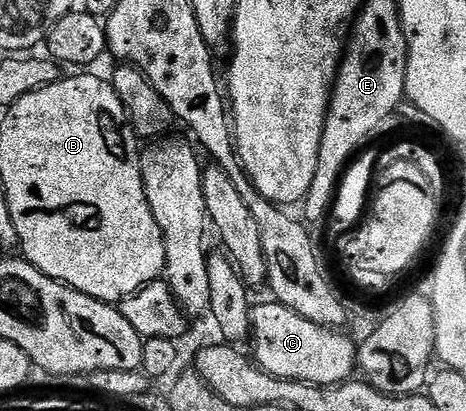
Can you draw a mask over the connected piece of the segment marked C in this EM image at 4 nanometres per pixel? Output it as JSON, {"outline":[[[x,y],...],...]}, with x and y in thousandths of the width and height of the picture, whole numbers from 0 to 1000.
{"outline":[[[577,732],[541,749],[541,810],[539,832],[549,832],[547,881],[564,903],[575,903],[588,917],[607,922],[637,922],[659,932],[678,932],[687,942],[719,942],[758,920],[755,900],[762,905],[768,893],[768,844],[760,832],[745,825],[740,808],[730,800],[695,796],[691,788],[676,788],[674,781],[659,779],[657,771],[642,769],[627,759],[614,742]]]}

